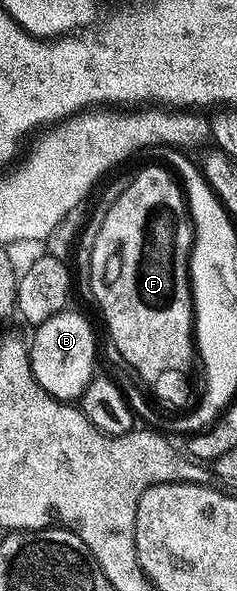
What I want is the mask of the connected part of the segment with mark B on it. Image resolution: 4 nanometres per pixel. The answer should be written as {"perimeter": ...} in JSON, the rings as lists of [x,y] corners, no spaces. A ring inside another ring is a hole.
{"perimeter":[[[73,308],[61,310],[56,316],[33,327],[34,339],[29,339],[30,367],[44,392],[62,402],[81,399],[84,388],[96,376],[94,370],[94,330],[90,322]]]}

